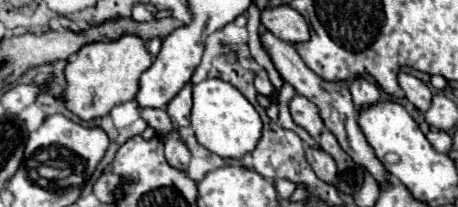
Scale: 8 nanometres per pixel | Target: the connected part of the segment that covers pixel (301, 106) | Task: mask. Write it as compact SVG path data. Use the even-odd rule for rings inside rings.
M294 96L290 102L290 114L292 114L292 120L298 126L302 126L310 136L314 136L316 140L320 138L324 130L324 120L320 118L316 104L312 104L304 96Z

